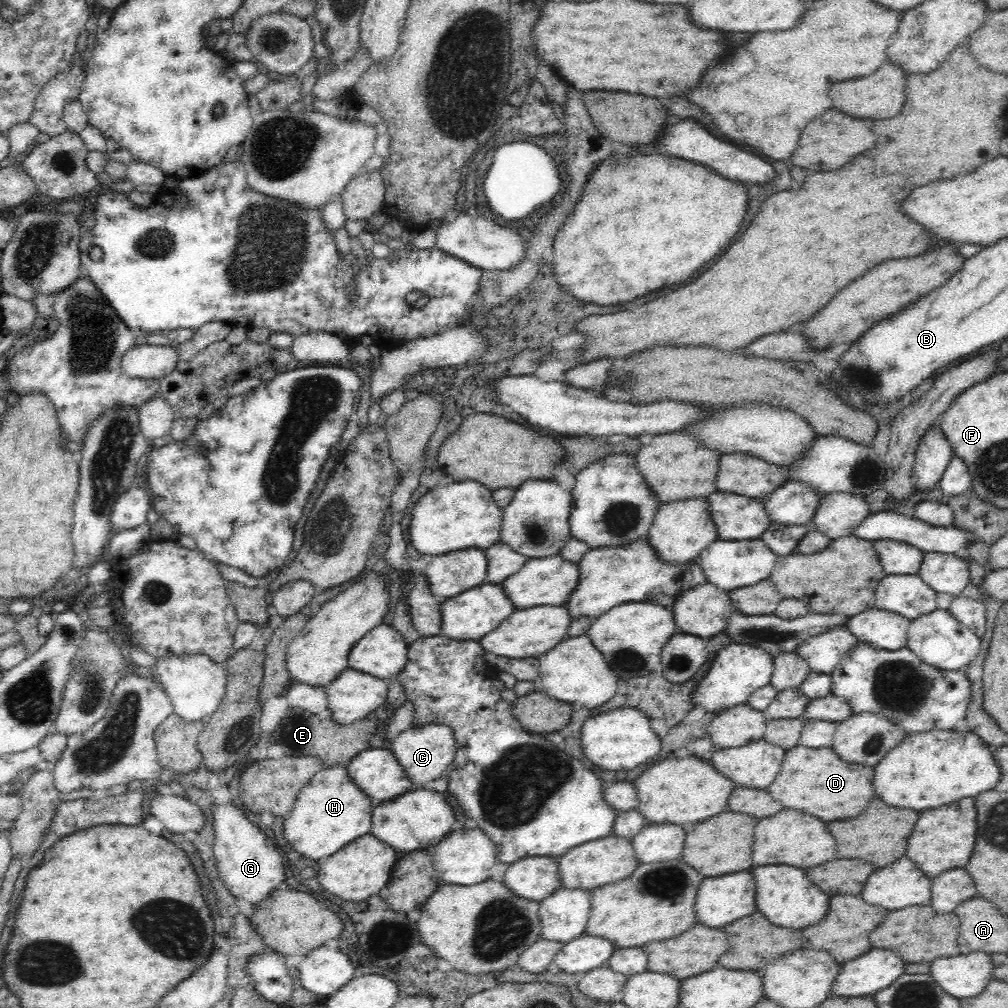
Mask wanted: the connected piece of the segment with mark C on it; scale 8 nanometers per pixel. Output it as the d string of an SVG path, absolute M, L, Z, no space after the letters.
M430 723L424 726L412 726L398 734L391 742L391 751L402 765L406 777L412 781L412 789L421 788L429 780L443 776L444 771L452 764L456 754L456 739L448 725Z

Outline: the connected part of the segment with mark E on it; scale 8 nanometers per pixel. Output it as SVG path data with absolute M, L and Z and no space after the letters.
M289 708L278 724L274 736L276 744L282 746L284 754L291 757L317 756L324 769L346 765L361 750L377 749L384 746L387 727L381 720L367 717L351 725L340 725L330 715L315 715L300 708Z

